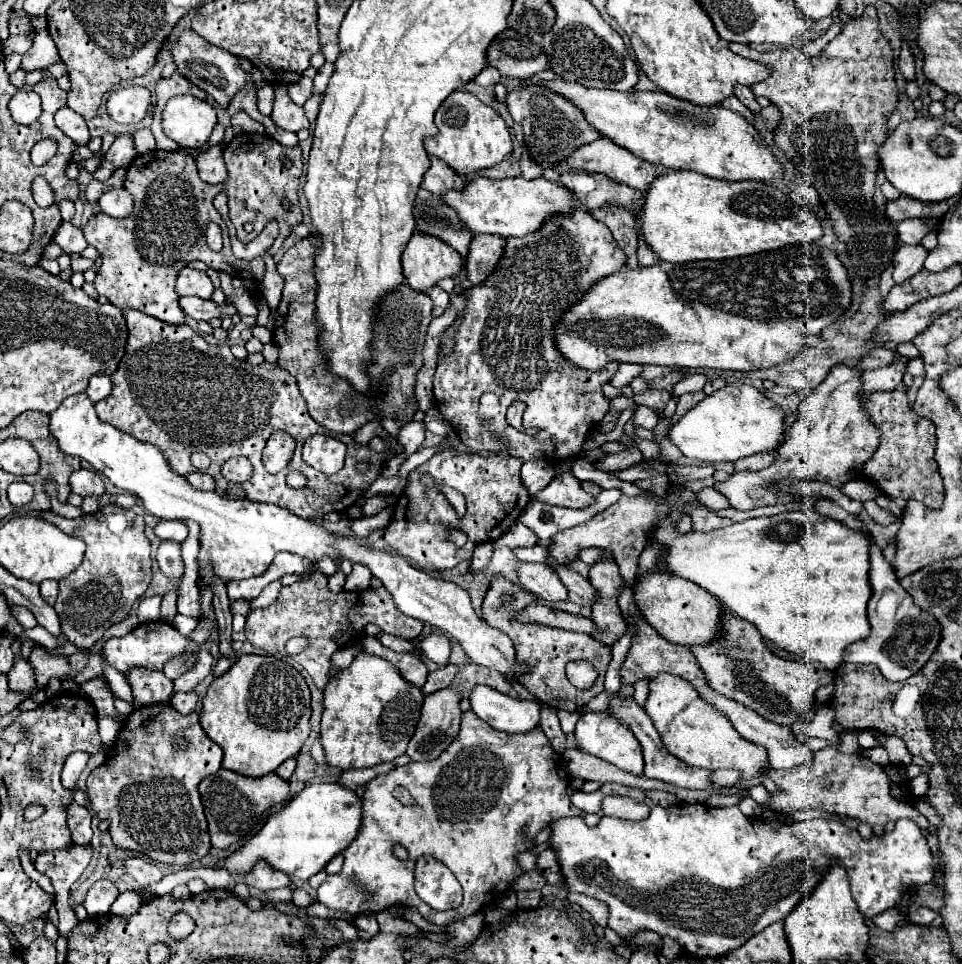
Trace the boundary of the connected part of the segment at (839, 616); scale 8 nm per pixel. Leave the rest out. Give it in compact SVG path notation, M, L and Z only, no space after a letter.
M795 510L769 518L737 522L711 534L679 534L673 530L669 518L663 518L655 524L653 536L667 546L667 556L663 560L665 570L687 578L717 596L723 606L753 622L763 638L775 642L779 648L821 662L827 670L835 670L843 662L847 646L865 640L871 634L867 622L867 602L871 598L871 534L865 530L849 528L817 512Z

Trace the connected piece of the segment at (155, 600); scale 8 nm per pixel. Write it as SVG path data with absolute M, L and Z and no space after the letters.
M151 596L151 598L141 600L139 610L137 610L139 622L145 624L145 622L156 622L160 620L160 606L161 596Z

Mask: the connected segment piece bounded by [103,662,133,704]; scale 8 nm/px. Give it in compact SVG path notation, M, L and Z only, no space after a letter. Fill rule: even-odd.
M103 662L103 674L109 678L109 686L111 686L111 692L115 694L115 698L121 698L121 700L125 700L125 702L133 704L131 686L127 684L125 676L123 676L123 674L119 674L117 670L113 670L111 666L107 666L105 662Z

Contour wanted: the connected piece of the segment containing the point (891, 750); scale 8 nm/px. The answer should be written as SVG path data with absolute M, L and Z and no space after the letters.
M873 732L873 735L885 740L884 748L888 751L888 756L892 764L902 764L908 766L912 762L912 754L907 750L905 743L896 736L887 736L881 732Z

